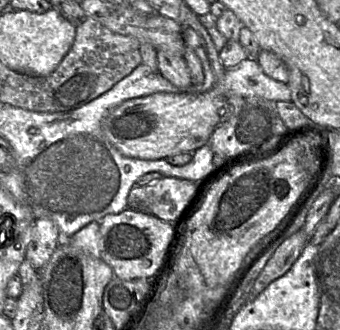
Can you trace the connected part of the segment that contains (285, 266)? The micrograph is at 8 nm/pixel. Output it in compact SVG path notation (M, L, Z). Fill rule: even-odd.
M301 229L285 239L274 251L268 263L256 279L250 295L251 299L262 293L269 284L283 276L293 265L307 244L308 237Z

